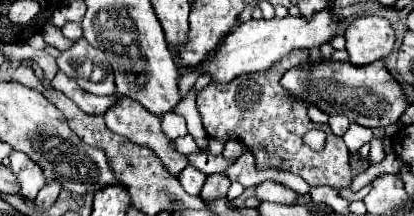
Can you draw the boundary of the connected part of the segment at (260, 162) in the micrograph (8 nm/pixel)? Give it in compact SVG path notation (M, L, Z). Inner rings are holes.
M295 49L293 53L289 53L289 57L285 57L281 63L273 65L267 71L235 77L229 85L207 85L197 95L197 109L201 113L209 137L221 143L227 143L229 137L241 139L245 147L253 153L257 171L265 171L265 169L291 171L293 175L305 179L311 187L329 185L339 193L341 189L351 187L353 181L347 145L343 143L341 137L331 133L329 125L321 125L319 129L327 133L327 145L321 153L311 151L301 141L301 137L309 129L313 129L307 117L307 105L301 101L293 101L287 95L287 91L279 85L281 75L287 69L305 63L307 57L309 57L307 49Z

